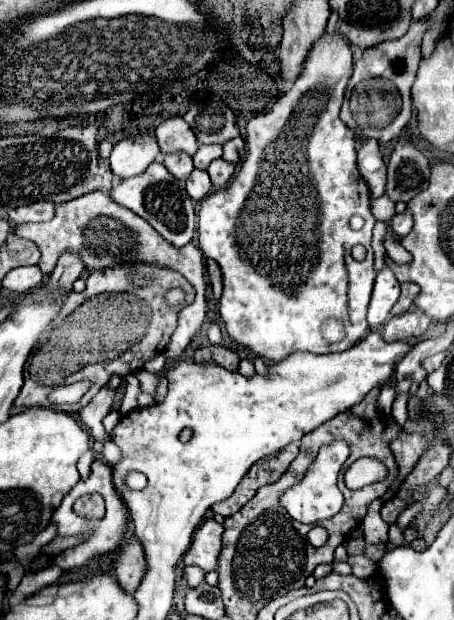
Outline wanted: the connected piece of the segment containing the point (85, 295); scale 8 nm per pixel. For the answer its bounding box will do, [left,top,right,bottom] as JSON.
[16,265,194,413]

